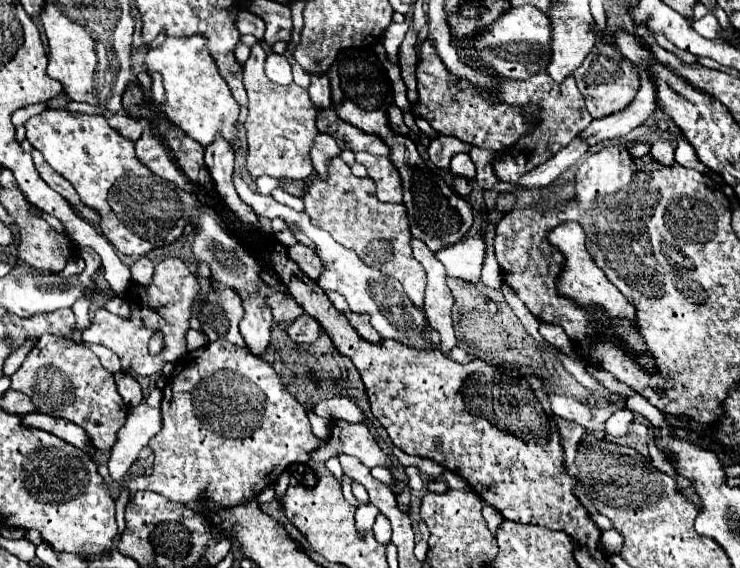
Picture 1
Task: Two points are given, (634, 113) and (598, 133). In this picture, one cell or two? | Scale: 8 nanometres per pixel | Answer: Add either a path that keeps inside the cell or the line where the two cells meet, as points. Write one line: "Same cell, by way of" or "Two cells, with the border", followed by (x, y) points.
Same cell, by way of (616, 126)

